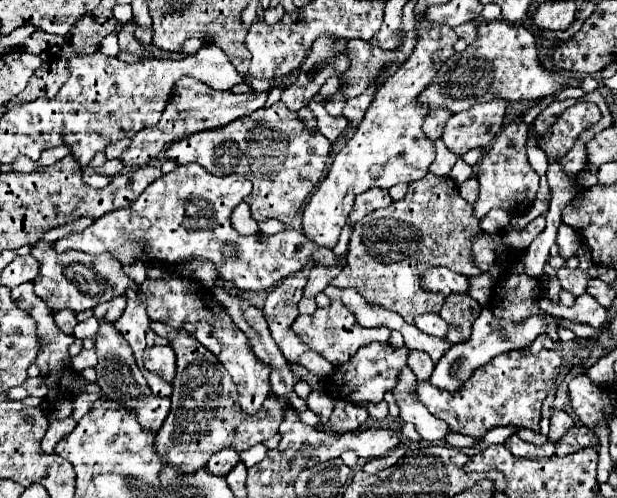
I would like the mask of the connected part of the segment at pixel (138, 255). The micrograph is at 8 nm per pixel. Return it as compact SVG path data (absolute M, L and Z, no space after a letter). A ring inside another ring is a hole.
M181 165L177 171L157 179L157 183L151 183L125 211L111 211L109 215L95 219L85 231L57 239L53 249L57 253L77 249L89 255L109 251L111 255L117 255L123 265L135 261L147 265L179 265L187 257L205 257L215 263L221 279L233 281L233 285L243 291L275 287L287 275L301 271L311 257L325 267L343 263L331 249L317 247L299 231L285 229L275 235L239 235L231 227L231 211L249 193L251 183L247 177L215 177L201 165Z

